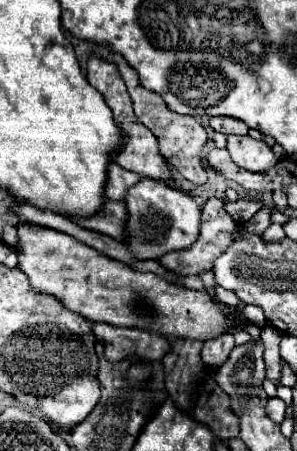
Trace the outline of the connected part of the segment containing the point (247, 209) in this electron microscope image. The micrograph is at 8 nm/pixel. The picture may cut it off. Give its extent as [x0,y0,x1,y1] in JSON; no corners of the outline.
[225,197,263,223]

